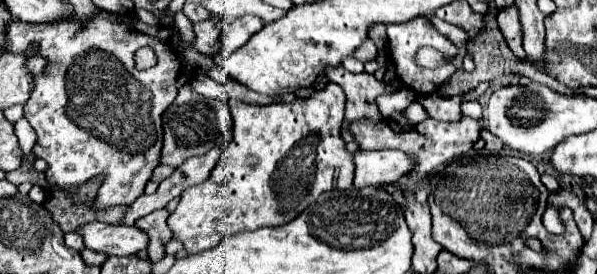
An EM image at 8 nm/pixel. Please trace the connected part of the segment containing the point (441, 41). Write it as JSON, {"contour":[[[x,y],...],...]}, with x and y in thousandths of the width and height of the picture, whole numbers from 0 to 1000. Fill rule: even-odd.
{"contour":[[[695,66],[695,80],[680,80],[675,88],[653,88],[647,95],[648,139],[652,139],[652,197],[655,219],[663,241],[663,277],[678,299],[683,285],[692,285],[695,255],[702,241],[692,237],[692,197],[719,161],[745,190],[749,204],[765,197],[765,168],[742,124],[735,124],[715,66]],[[658,161],[665,168],[665,204],[658,201]],[[665,208],[665,212],[663,212]],[[667,212],[672,212],[668,223]]]}

